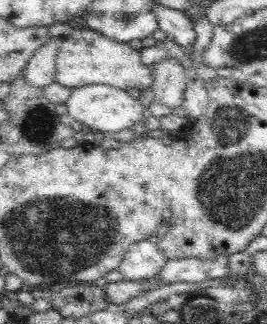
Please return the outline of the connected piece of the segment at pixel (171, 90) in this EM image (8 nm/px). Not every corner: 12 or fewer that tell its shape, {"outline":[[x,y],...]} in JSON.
{"outline":[[176,58],[151,66],[154,101],[181,107],[185,69]]}

